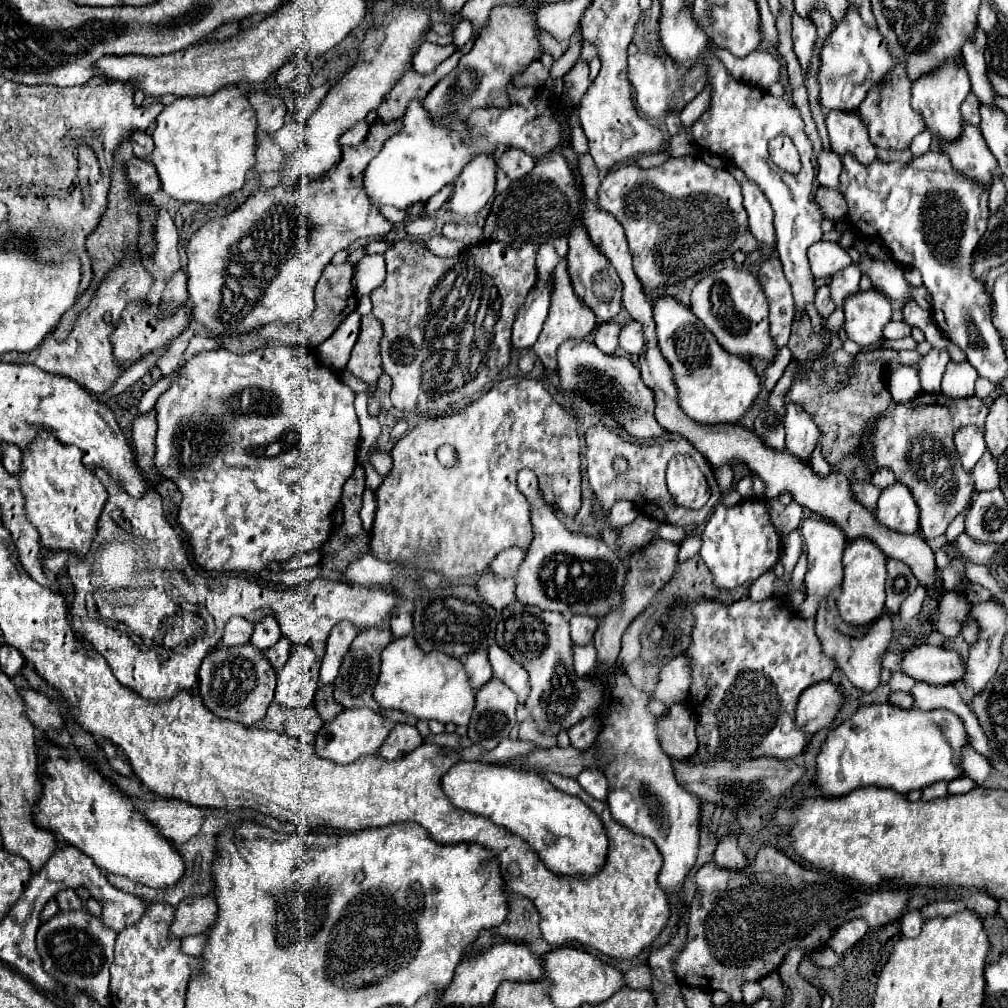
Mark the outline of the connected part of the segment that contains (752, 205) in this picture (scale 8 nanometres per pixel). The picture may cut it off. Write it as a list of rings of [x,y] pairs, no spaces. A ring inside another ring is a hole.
[[[739,166],[731,168],[731,174],[743,188],[743,206],[749,214],[749,228],[753,236],[757,236],[761,244],[761,252],[767,254],[775,242],[775,232],[773,232],[773,210],[771,204],[767,202],[765,194],[759,190],[757,184],[753,184],[745,172]]]

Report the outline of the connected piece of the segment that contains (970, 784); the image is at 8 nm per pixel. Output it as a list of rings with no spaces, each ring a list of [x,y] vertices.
[[[955,778],[955,782],[949,782],[949,794],[965,794],[975,788],[975,782],[971,778]]]

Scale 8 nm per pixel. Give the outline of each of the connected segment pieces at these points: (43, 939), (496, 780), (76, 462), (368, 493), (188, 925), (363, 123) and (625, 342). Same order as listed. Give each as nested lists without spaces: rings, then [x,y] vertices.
[[[83,910],[57,912],[37,930],[37,952],[43,958],[43,968],[61,984],[85,992],[101,1006],[109,1004],[109,966],[113,962],[117,932],[107,928],[99,916]]]
[[[457,762],[447,774],[441,776],[441,788],[449,802],[455,808],[461,808],[471,814],[479,814],[483,818],[493,820],[497,826],[503,826],[511,834],[525,840],[533,852],[539,856],[539,860],[555,874],[559,876],[595,876],[607,862],[607,832],[601,822],[601,818],[577,796],[569,796],[561,790],[557,790],[547,778],[539,776],[531,770],[517,770],[505,764],[485,764],[485,762]]]
[[[41,434],[23,454],[23,472],[17,476],[25,494],[25,510],[31,524],[39,530],[47,550],[63,550],[85,556],[97,536],[97,520],[107,504],[107,490],[101,480],[83,466],[77,446],[57,444],[53,436]]]
[[[367,488],[367,490],[363,492],[363,506],[361,506],[361,520],[363,520],[363,528],[367,528],[367,532],[371,532],[371,528],[373,528],[375,508],[377,508],[375,492]]]
[[[189,896],[177,908],[175,920],[171,924],[171,932],[179,938],[201,934],[215,924],[217,918],[217,904],[209,896]]]
[[[359,120],[355,126],[351,126],[341,138],[339,138],[339,144],[341,146],[355,146],[355,144],[361,144],[369,132],[370,126],[367,124],[367,120]]]
[[[625,322],[621,326],[621,332],[619,332],[619,346],[623,350],[627,350],[629,354],[639,354],[639,348],[643,346],[643,330],[639,328],[639,324],[635,322]]]

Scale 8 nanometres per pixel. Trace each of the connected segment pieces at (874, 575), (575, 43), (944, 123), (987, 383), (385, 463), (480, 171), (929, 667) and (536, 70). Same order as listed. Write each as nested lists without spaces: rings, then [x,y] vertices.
[[[851,540],[843,552],[843,582],[841,594],[837,596],[837,608],[841,618],[853,626],[865,626],[875,622],[885,608],[885,582],[887,557],[871,540]]]
[[[577,28],[575,34],[571,36],[571,44],[569,44],[569,50],[559,58],[555,60],[552,69],[550,71],[550,76],[553,78],[558,78],[559,76],[565,76],[579,60],[579,54],[581,54],[581,42],[583,42],[583,36],[581,36],[581,30]]]
[[[949,58],[945,64],[935,68],[931,74],[919,76],[913,82],[911,104],[915,110],[919,110],[923,114],[931,136],[941,136],[943,140],[957,140],[957,136],[961,132],[961,124],[963,124],[959,104],[967,98],[969,92],[971,92],[971,82],[969,82],[965,66],[959,60]]]
[[[979,377],[975,383],[975,393],[974,395],[980,399],[989,396],[997,386],[993,384],[990,380],[986,378]]]
[[[373,452],[371,454],[371,464],[375,468],[391,468],[391,454],[389,452]]]
[[[491,154],[475,156],[455,180],[455,192],[447,202],[455,216],[479,212],[495,192],[497,160]]]
[[[921,644],[903,654],[901,672],[929,684],[953,684],[963,678],[965,664],[953,650]]]
[[[541,62],[531,64],[531,68],[527,68],[527,72],[523,72],[523,76],[519,76],[523,86],[529,86],[529,88],[543,86],[547,82],[547,78],[549,78],[549,72],[543,68]]]

